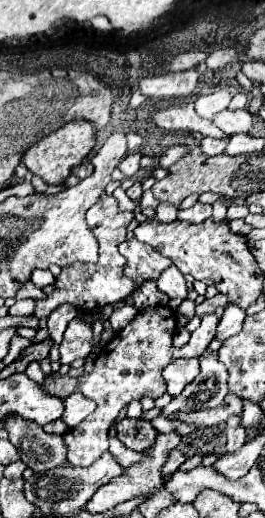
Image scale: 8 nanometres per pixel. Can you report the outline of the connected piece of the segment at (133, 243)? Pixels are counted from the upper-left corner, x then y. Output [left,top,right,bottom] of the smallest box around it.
[119,240,171,284]

